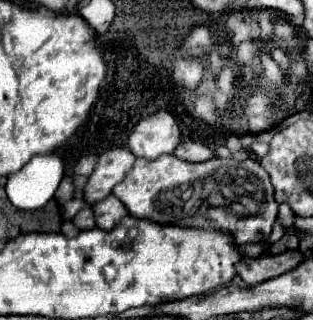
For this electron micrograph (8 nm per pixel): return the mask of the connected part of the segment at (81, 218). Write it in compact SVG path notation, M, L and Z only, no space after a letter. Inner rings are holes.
M91 207L81 209L81 211L75 215L73 223L75 223L81 231L85 231L85 229L93 229L93 227L95 227L95 215L93 215L93 209L91 209Z

